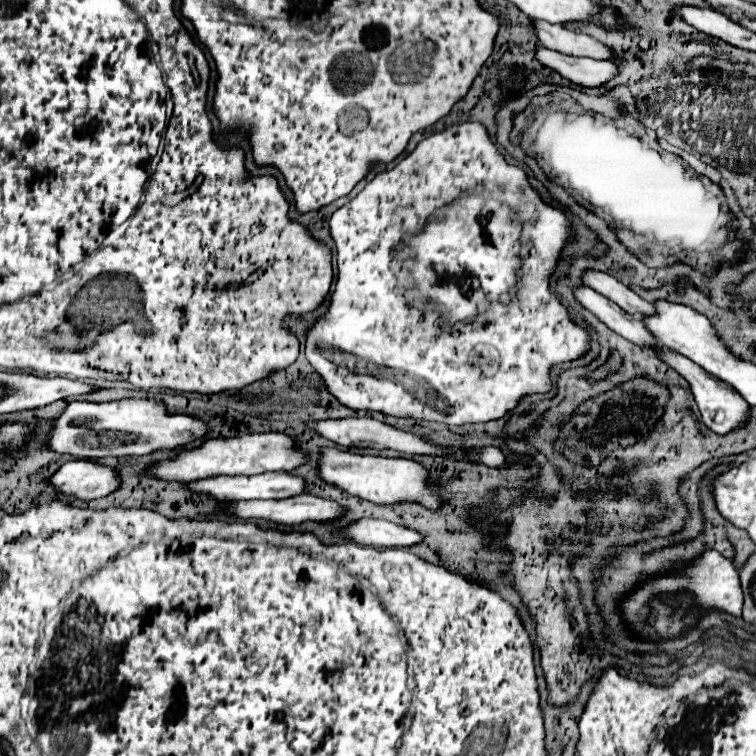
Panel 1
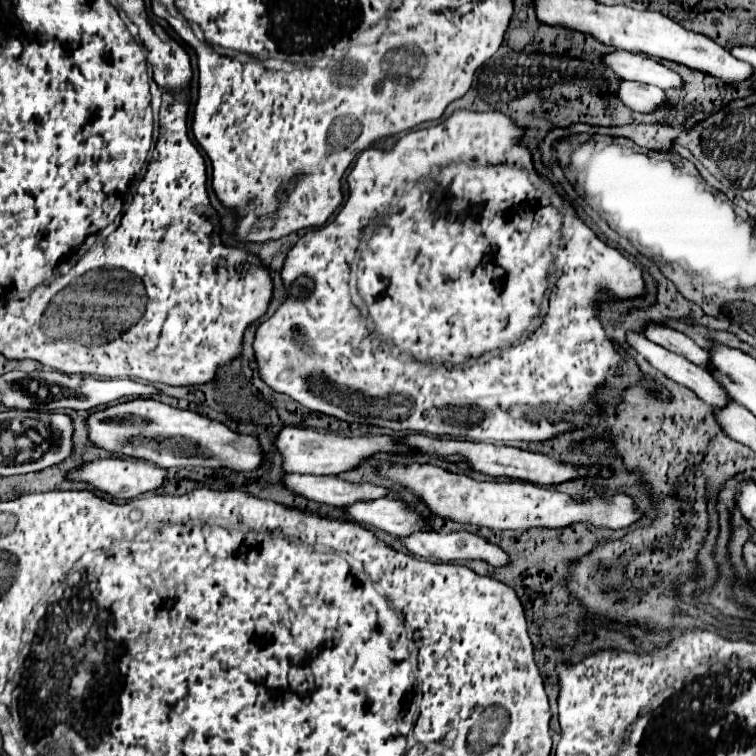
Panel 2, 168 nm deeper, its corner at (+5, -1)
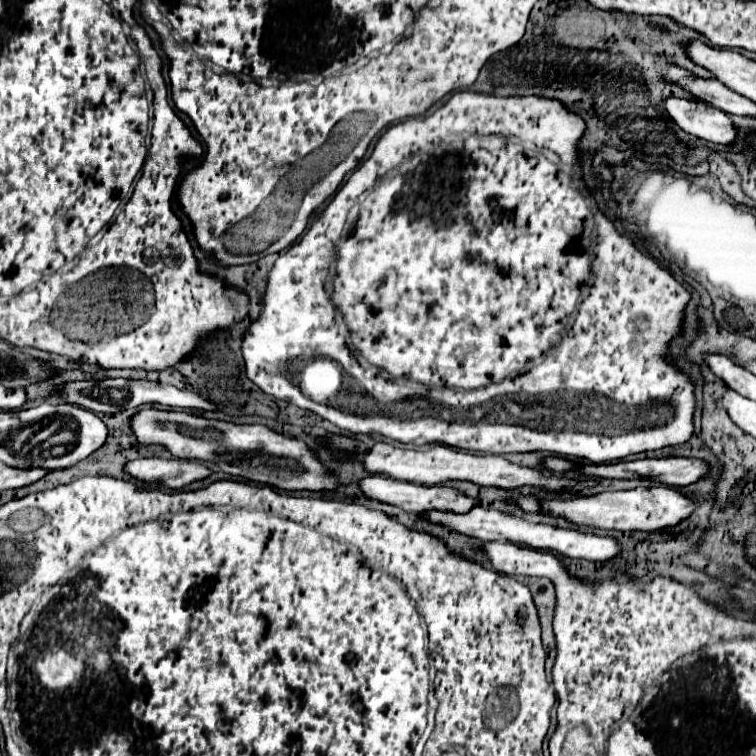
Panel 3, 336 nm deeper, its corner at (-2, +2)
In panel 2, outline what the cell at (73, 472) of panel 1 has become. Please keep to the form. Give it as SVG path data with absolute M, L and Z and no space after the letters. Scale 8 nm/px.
M106 458L106 460L94 460L94 462L88 462L84 466L80 466L78 470L70 472L70 480L82 480L82 482L90 482L94 488L102 490L102 492L108 492L116 498L122 498L122 500L130 500L130 498L136 498L140 494L146 494L146 492L154 492L158 490L162 484L164 484L164 478L166 478L166 470L162 470L160 466L156 464L150 464L150 462L138 462L138 460L122 460L122 458Z

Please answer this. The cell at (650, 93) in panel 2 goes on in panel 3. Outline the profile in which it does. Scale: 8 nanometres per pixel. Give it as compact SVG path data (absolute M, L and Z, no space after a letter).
M667 97L665 113L671 123L681 127L685 133L707 139L711 143L727 145L735 139L735 127L731 119L701 99L679 99Z

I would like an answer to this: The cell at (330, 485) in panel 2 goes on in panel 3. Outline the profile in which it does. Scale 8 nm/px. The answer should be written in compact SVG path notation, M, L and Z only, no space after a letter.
M367 475L363 479L357 481L359 489L363 491L365 497L387 503L387 505L395 505L403 511L411 511L411 513L423 513L427 509L441 509L441 511L455 511L455 513L465 513L469 509L473 509L477 503L471 497L465 497L463 493L445 487L445 485L417 485L417 483L405 483L405 481L397 481L391 477L381 477L381 475Z

